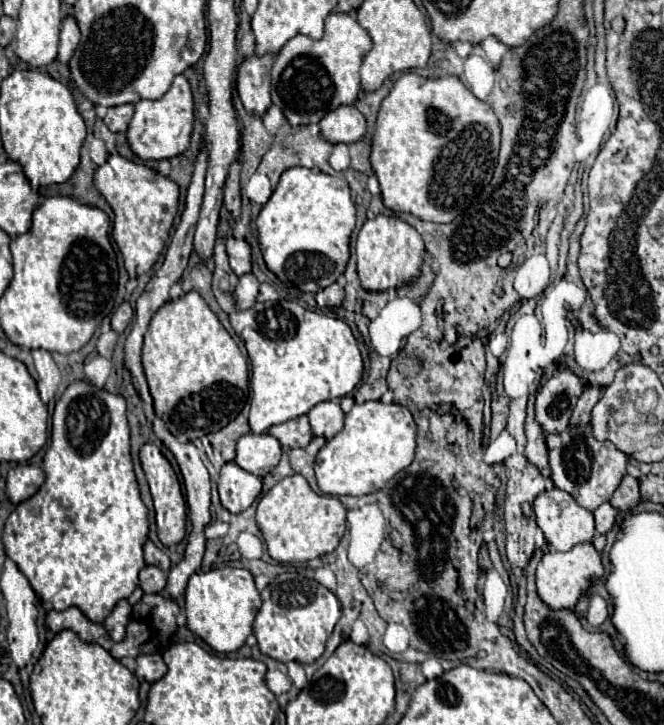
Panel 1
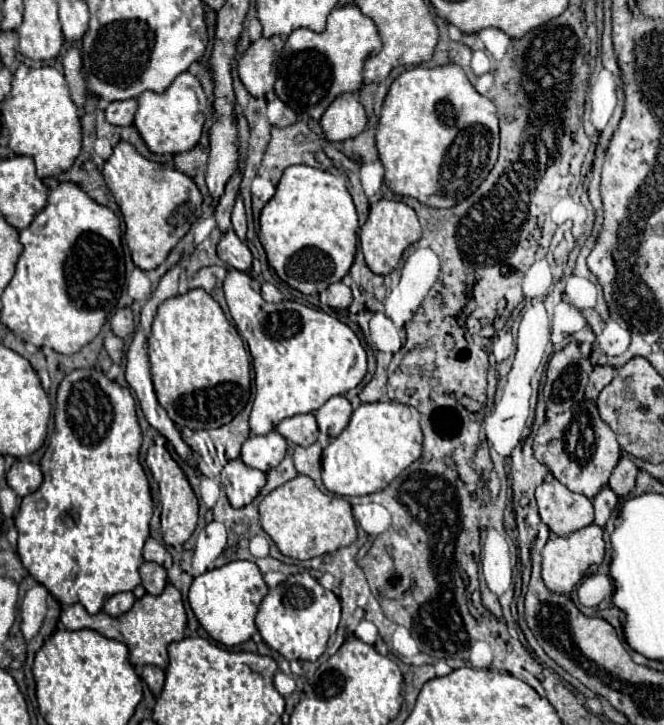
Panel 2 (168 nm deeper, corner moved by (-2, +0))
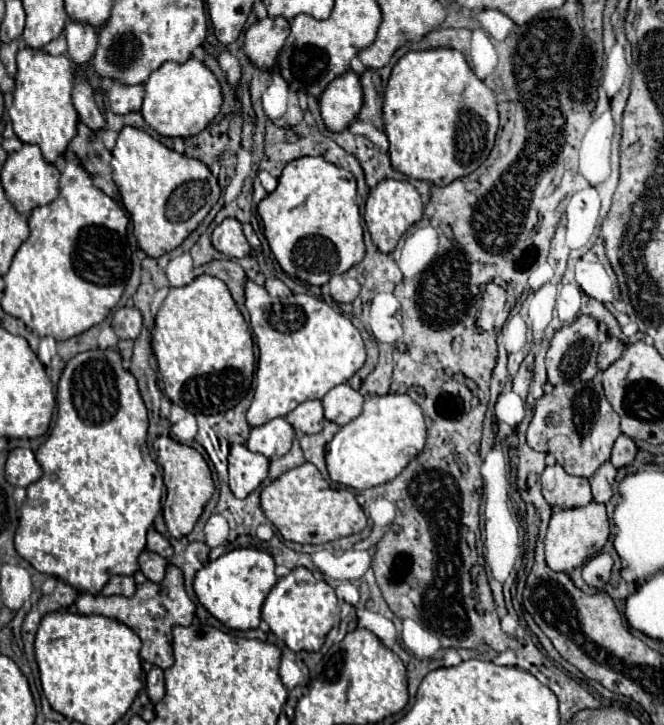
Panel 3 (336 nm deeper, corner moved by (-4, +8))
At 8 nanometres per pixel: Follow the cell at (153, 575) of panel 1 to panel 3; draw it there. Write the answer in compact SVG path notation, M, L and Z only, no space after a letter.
M142 551L140 557L138 557L138 563L140 563L140 571L142 571L152 583L160 583L160 581L164 579L168 561L166 561L164 557L160 557L158 553Z

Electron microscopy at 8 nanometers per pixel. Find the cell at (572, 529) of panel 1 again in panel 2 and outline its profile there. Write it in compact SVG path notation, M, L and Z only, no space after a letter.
M558 479L544 481L536 489L536 501L542 521L552 533L574 533L594 521L592 501L586 495L572 493Z

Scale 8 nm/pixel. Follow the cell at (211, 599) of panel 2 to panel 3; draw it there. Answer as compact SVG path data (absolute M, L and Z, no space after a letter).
M234 549L212 563L206 563L194 579L194 591L204 609L222 621L228 629L246 631L256 629L260 625L260 609L278 581L274 573L274 559L258 549Z

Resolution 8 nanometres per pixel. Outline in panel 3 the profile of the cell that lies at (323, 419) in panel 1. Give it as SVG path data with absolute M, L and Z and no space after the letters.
M348 383L336 385L322 399L324 417L336 425L346 425L362 413L362 403L364 397L358 391L354 391Z

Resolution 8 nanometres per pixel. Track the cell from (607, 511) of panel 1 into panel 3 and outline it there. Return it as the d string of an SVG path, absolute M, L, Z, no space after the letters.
M606 461L596 473L594 477L590 479L590 485L592 485L592 495L594 495L594 501L596 503L602 503L606 505L614 493L614 481L616 481L616 469L610 461Z

